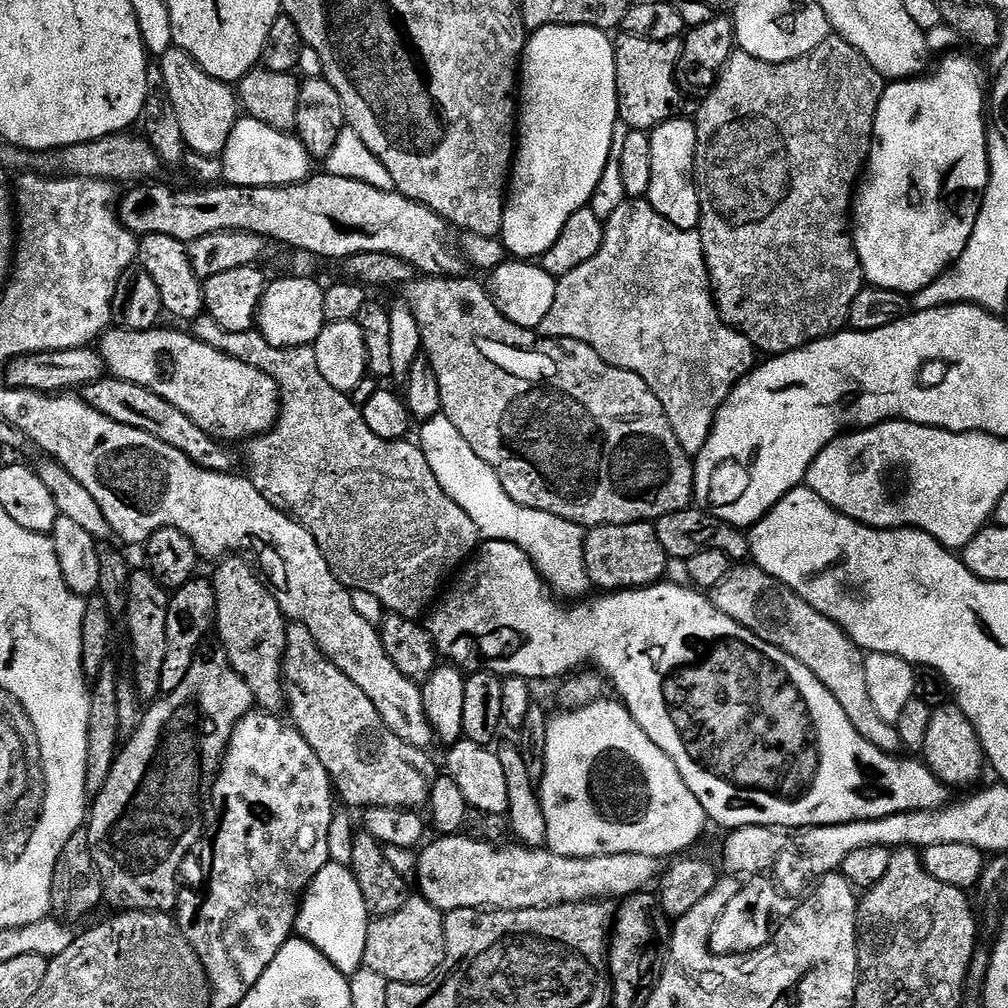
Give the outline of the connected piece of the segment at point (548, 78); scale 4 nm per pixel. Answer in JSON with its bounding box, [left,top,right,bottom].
[499,24,619,262]

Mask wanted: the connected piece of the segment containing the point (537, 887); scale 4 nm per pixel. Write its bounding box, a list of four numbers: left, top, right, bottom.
[414,835,662,914]

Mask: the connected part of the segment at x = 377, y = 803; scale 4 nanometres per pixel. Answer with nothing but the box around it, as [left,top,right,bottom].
[284,622,438,810]

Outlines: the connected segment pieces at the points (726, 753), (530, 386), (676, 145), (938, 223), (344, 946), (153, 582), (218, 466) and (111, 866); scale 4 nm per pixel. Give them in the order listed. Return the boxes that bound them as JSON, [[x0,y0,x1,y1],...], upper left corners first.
[[426,540,938,830],[406,276,696,530],[647,119,700,229],[854,52,990,294],[295,862,370,978],[128,570,169,702],[82,374,238,472],[86,647,254,913]]

